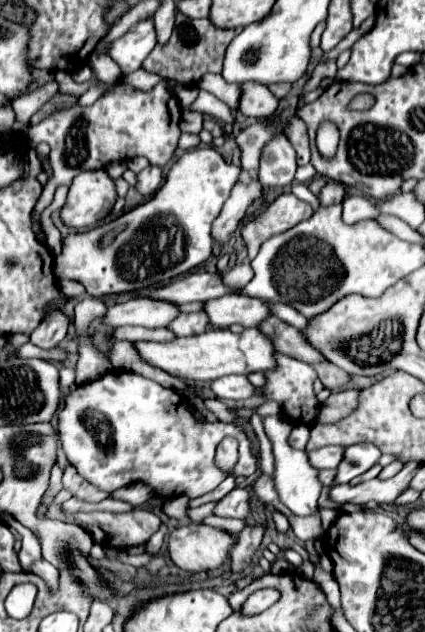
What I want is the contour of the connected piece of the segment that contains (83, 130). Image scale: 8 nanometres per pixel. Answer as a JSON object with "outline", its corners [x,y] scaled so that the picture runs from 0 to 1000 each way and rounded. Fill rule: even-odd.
{"outline":[[[282,127],[259,146],[249,146],[216,168],[188,168],[174,161],[160,171],[132,174],[108,187],[108,206],[71,206],[66,225],[113,225],[118,231],[118,259],[127,269],[122,285],[104,294],[99,310],[80,335],[99,335],[118,326],[132,294],[165,294],[174,278],[198,269],[249,266],[273,253],[311,253],[320,247],[344,247],[358,263],[391,263],[409,247],[419,218],[424,218],[424,165],[391,130],[367,133],[358,142],[325,142],[311,133]],[[409,180],[409,184],[405,184]]]}

